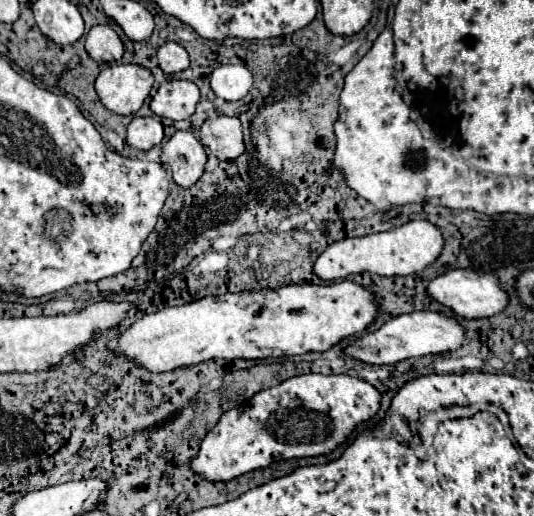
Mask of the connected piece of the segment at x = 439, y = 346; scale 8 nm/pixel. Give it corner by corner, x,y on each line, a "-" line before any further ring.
411,312
411,314
399,314
389,322
385,322
379,330
359,336
343,352
353,360
371,366
381,366
381,364
395,364
413,356
451,352
457,350
463,342
465,342
465,330
459,326
457,320
445,318
443,314
437,312

